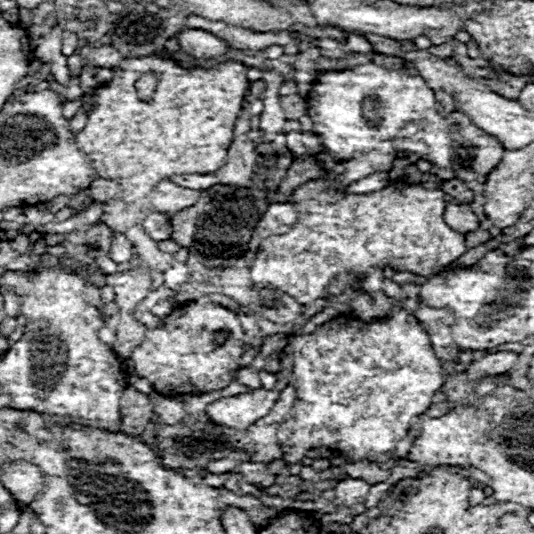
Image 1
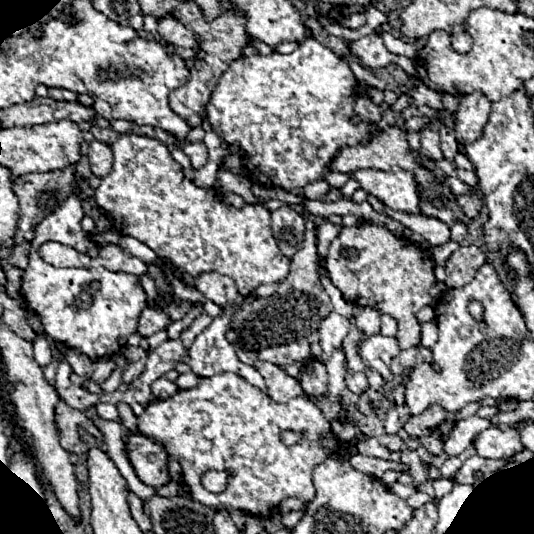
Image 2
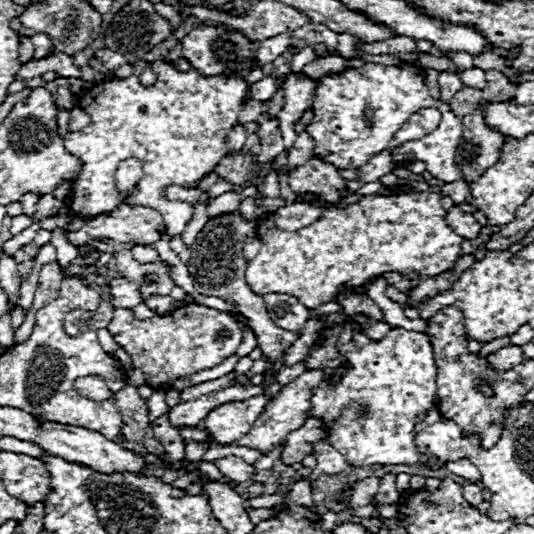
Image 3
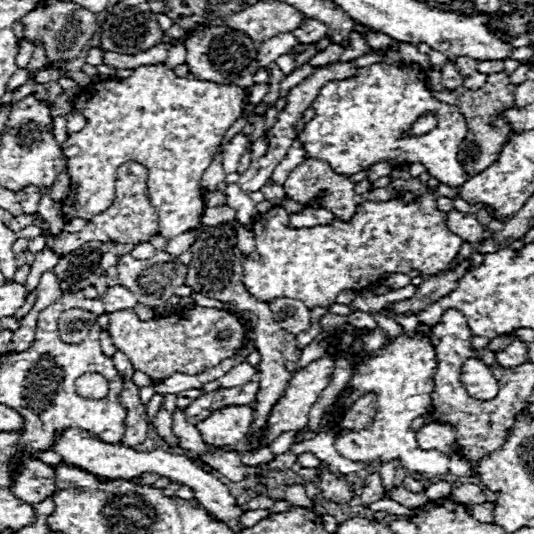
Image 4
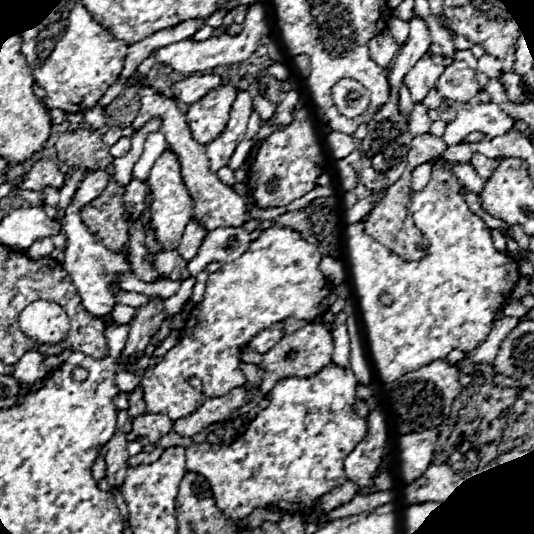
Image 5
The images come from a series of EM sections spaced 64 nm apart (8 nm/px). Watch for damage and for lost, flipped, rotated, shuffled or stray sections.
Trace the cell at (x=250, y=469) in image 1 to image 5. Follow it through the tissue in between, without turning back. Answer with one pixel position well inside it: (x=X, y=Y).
(x=192, y=88)

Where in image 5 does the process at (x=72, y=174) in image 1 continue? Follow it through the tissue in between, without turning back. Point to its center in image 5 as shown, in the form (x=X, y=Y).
(x=509, y=195)

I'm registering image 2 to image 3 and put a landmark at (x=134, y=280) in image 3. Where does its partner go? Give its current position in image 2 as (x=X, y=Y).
(x=368, y=355)

